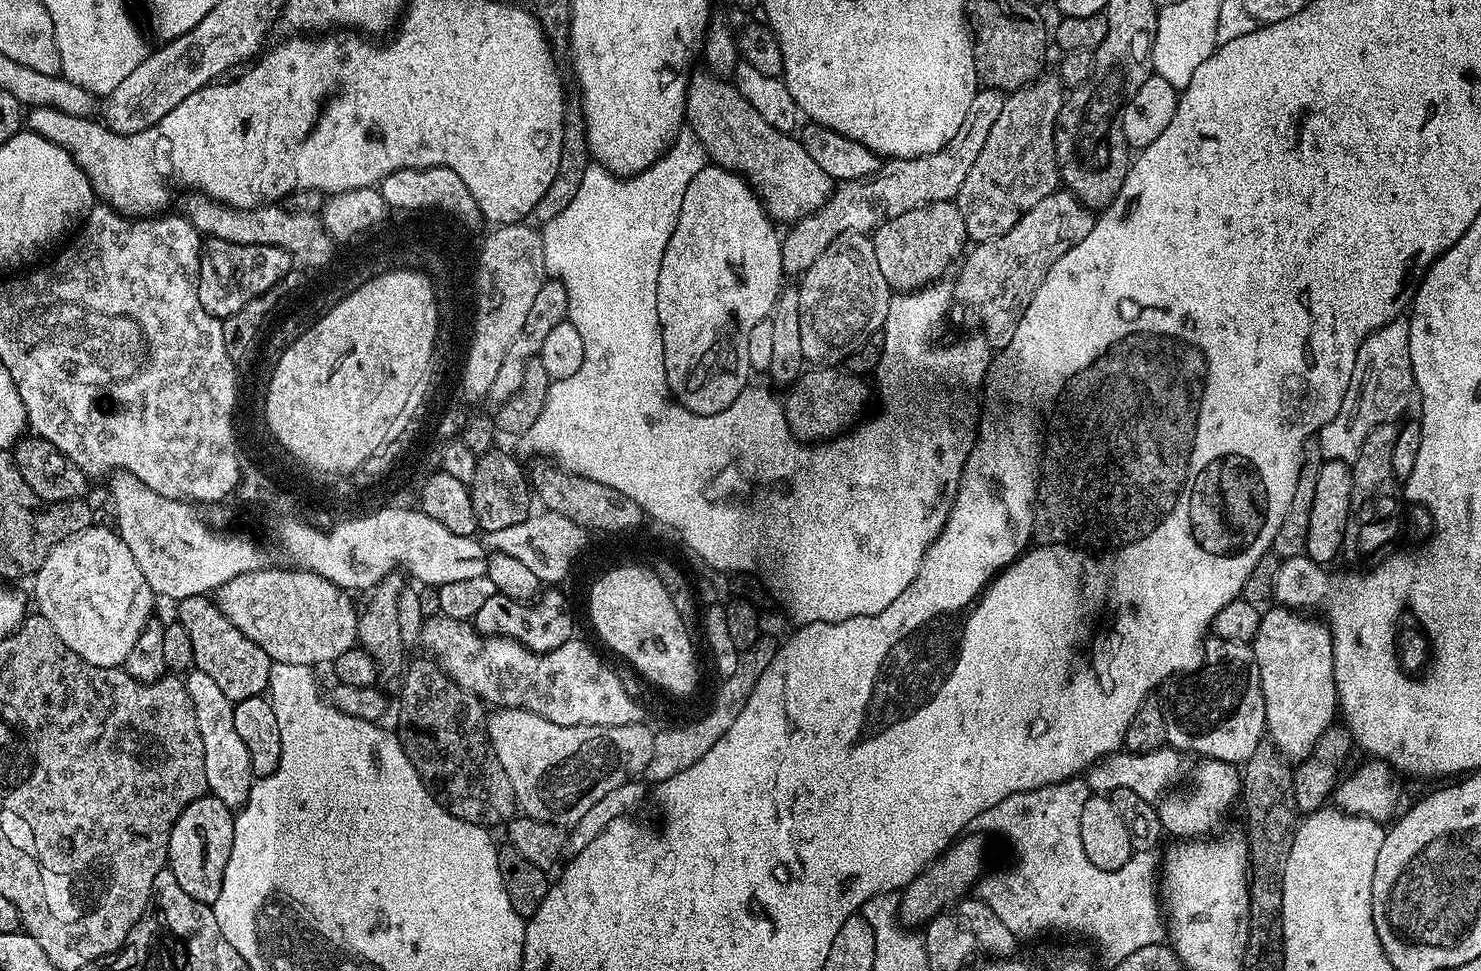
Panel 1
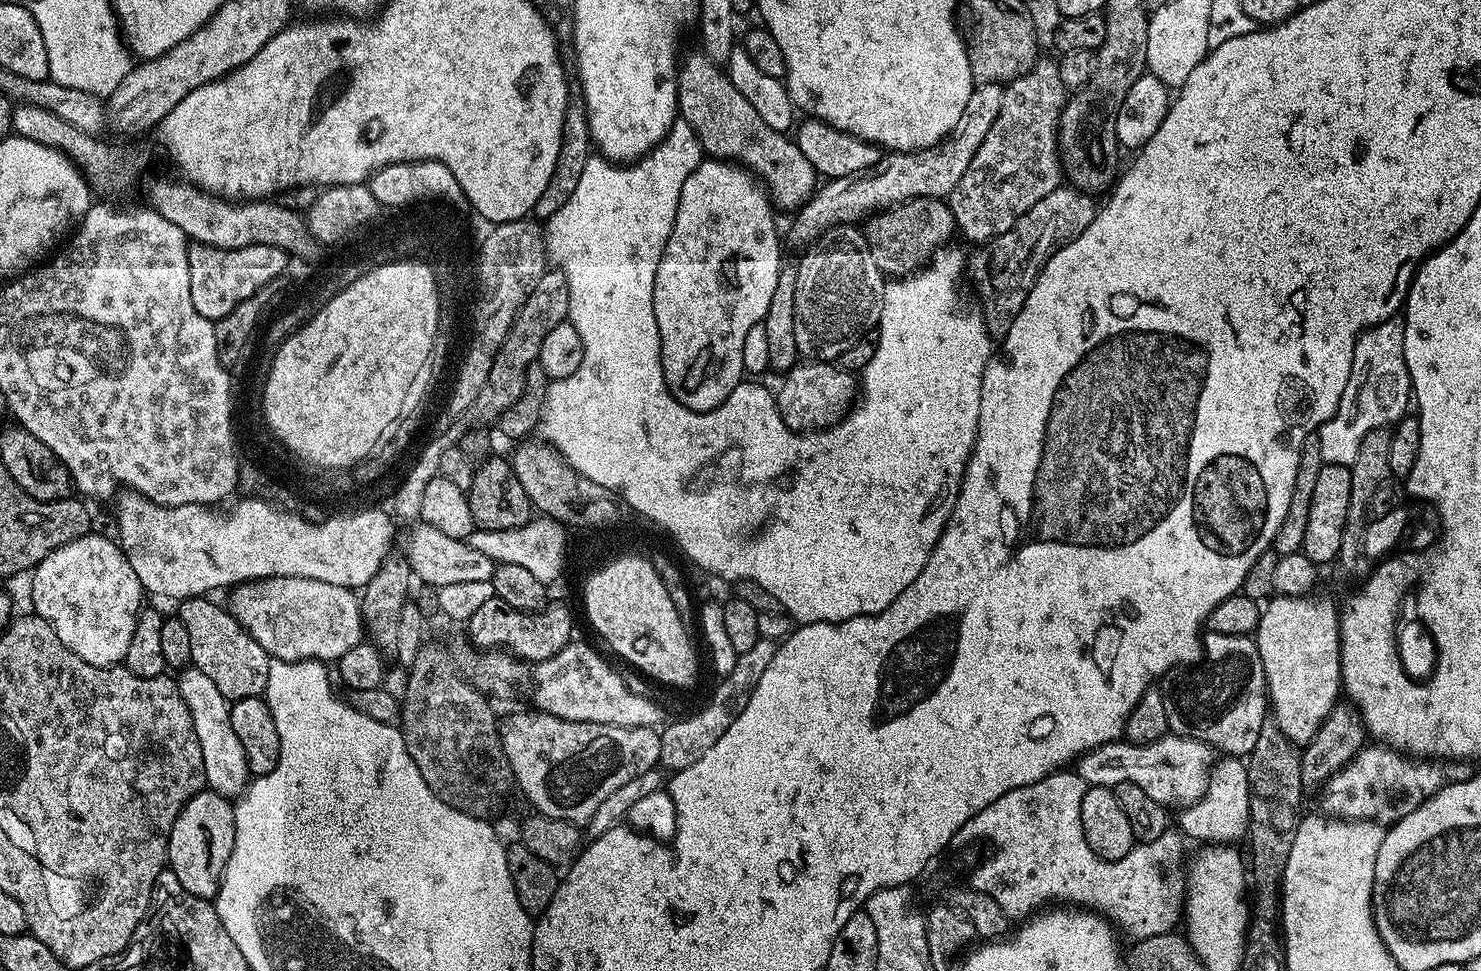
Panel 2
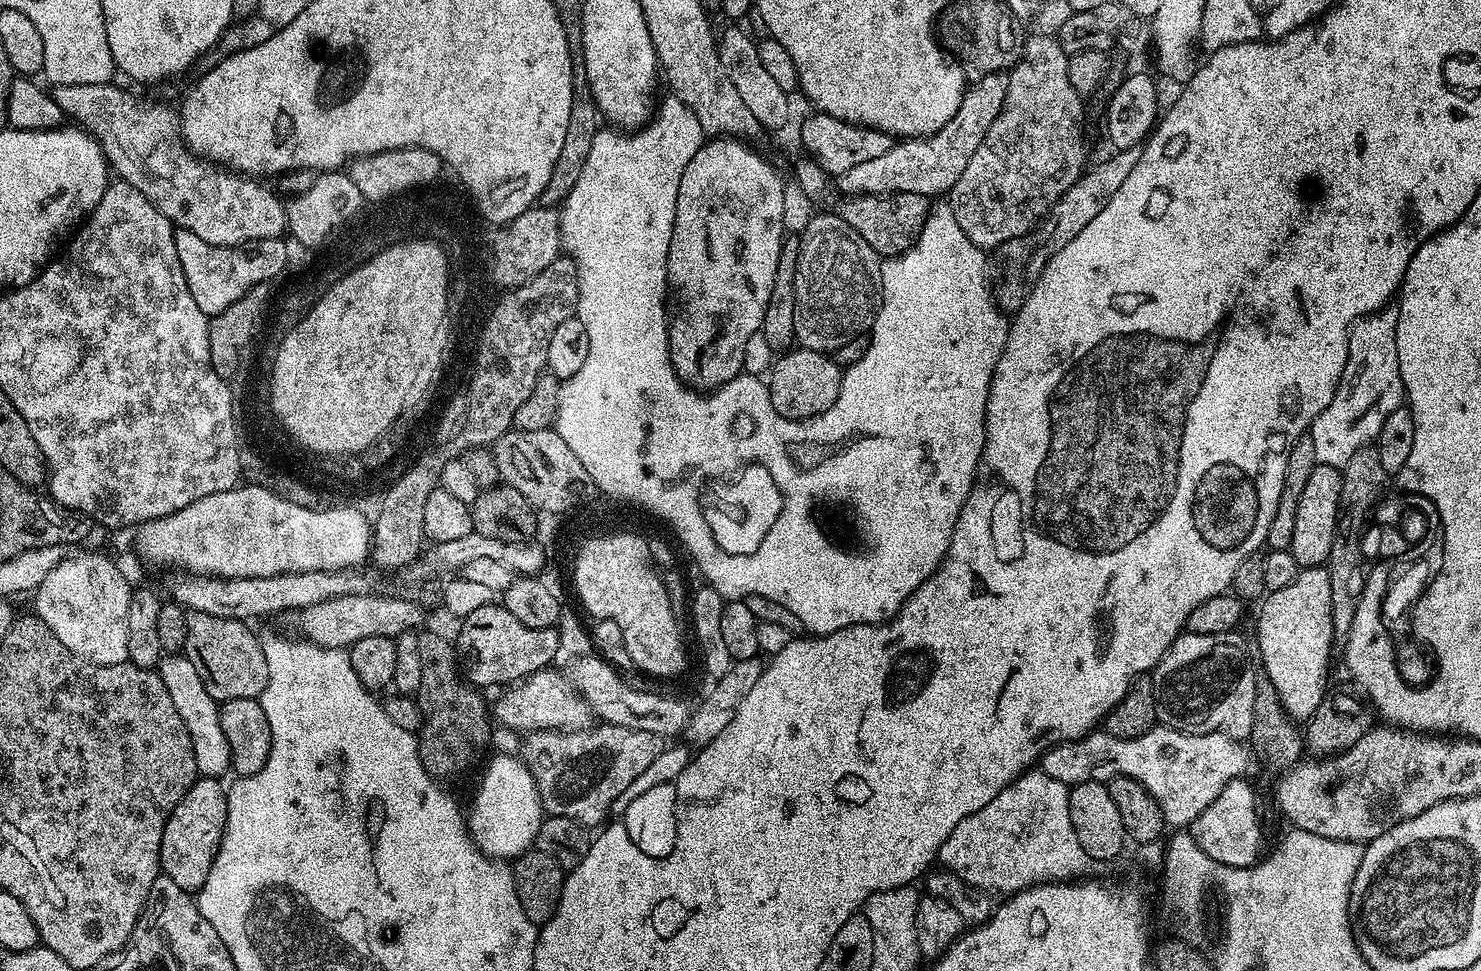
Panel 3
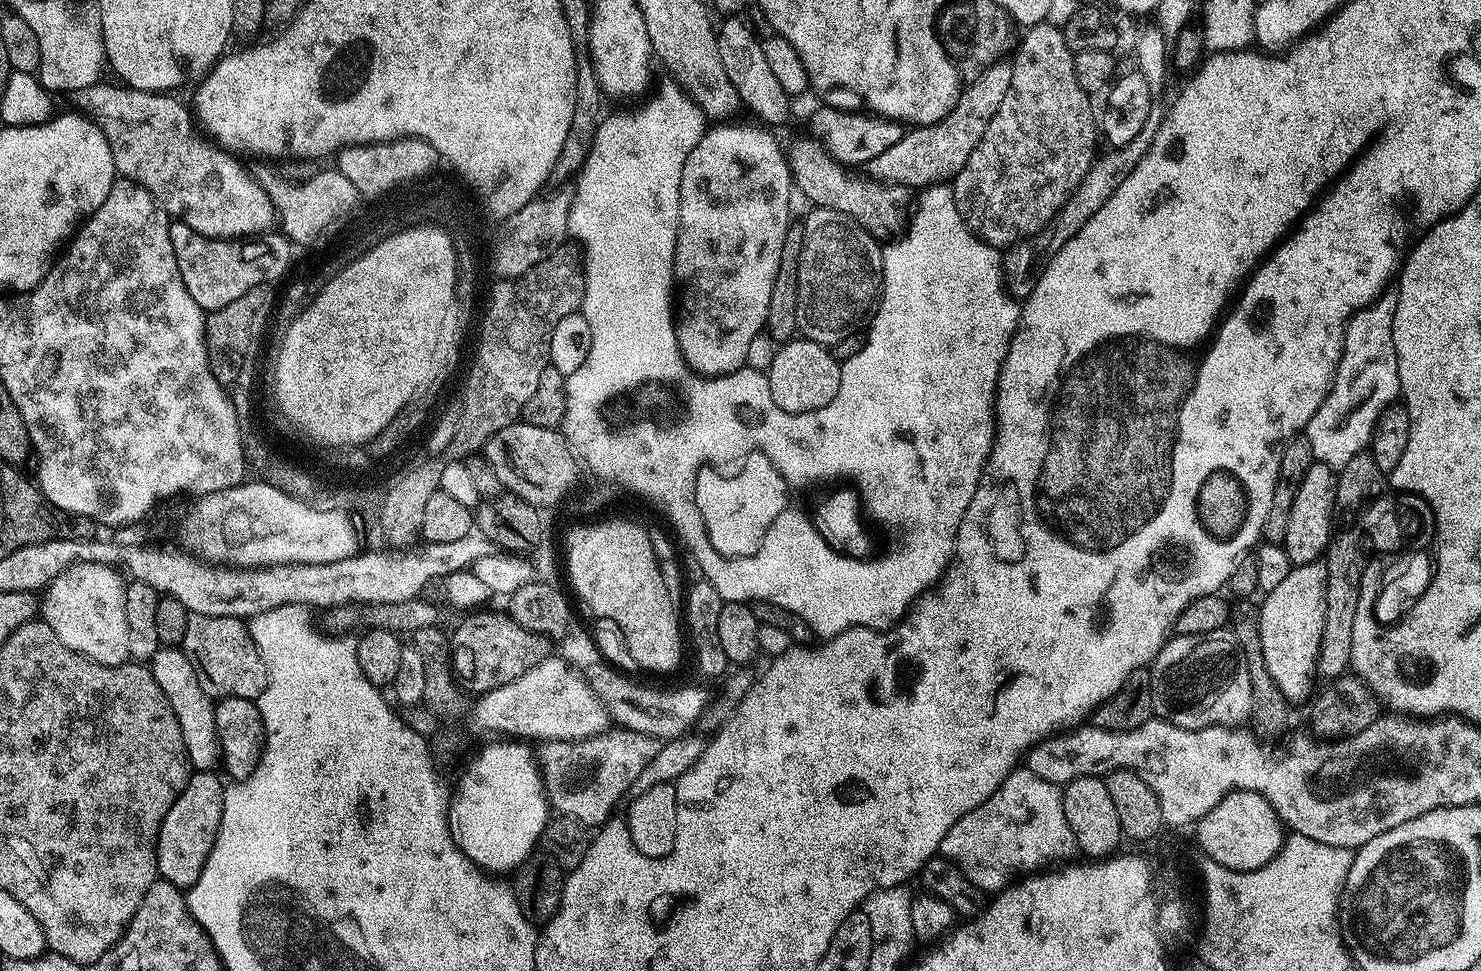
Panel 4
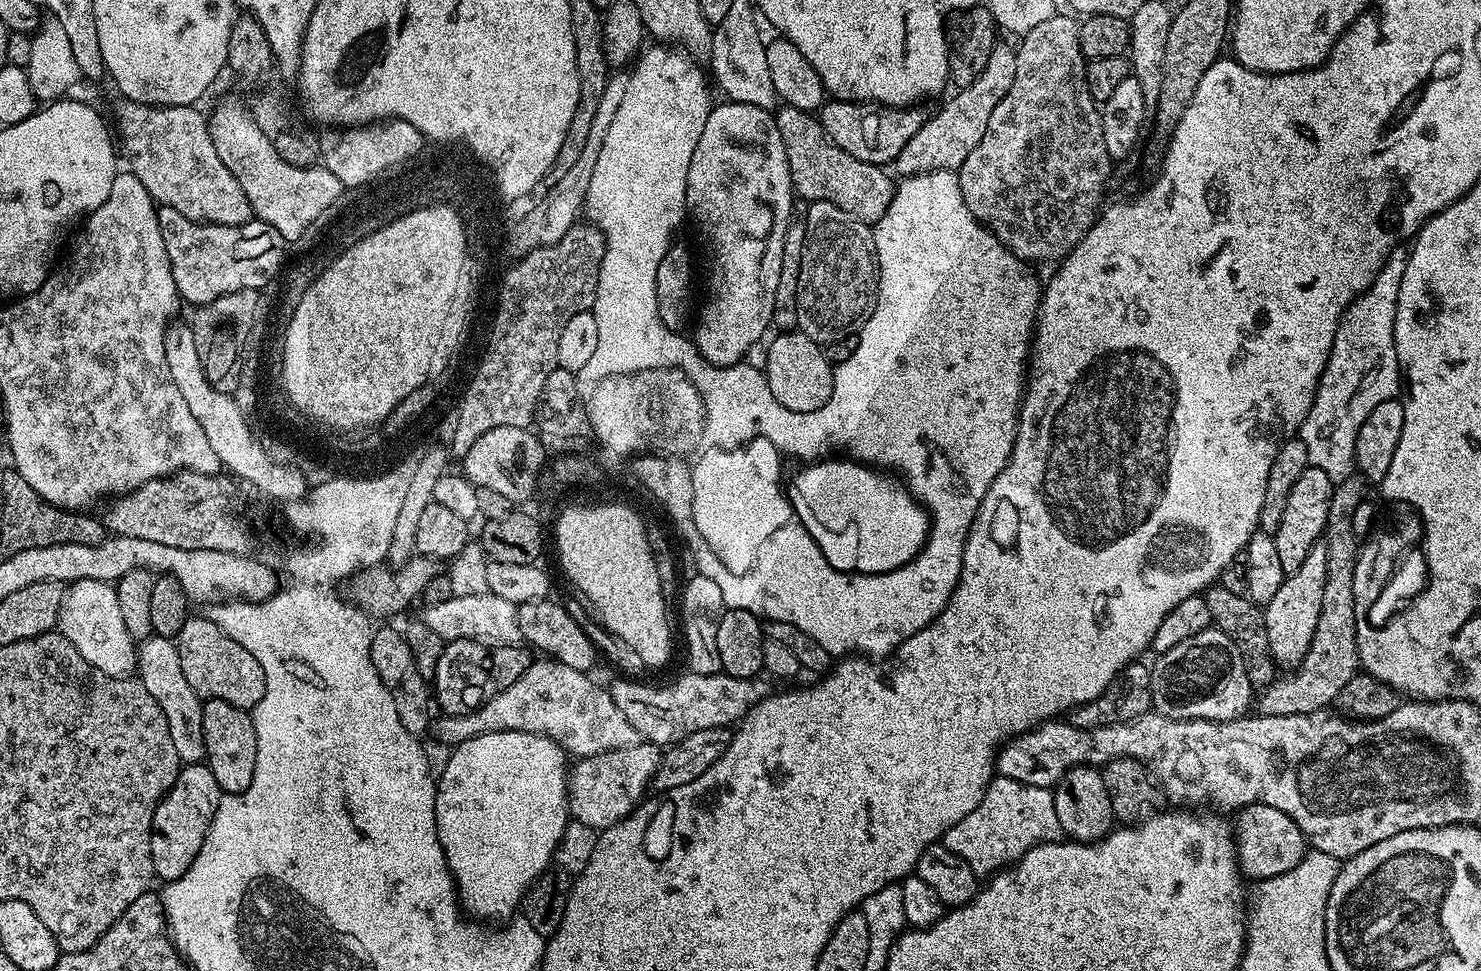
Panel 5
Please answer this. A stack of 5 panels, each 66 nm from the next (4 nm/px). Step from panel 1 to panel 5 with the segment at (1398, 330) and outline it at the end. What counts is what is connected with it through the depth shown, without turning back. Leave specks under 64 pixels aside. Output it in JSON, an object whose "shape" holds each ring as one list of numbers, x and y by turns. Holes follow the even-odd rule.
{"shape":[[1400,246,1392,249,1372,285,1340,315,1334,346,1328,351,1328,367,1322,374,1314,402,1300,423,1298,439,1306,442,1309,465,1323,470,1333,482,1353,475,1358,430,1370,410,1378,402,1393,399,1402,388,1402,369,1394,346,1394,314,1408,261,1408,252,1402,249]]}

